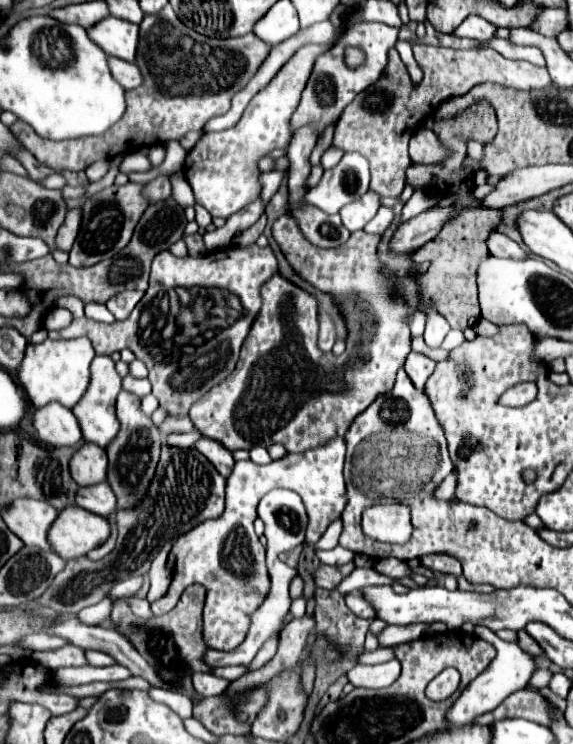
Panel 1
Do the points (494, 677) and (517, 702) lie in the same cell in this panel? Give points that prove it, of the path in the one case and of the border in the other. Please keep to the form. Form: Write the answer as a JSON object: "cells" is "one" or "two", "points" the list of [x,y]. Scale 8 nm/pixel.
{"cells":"two","points":[[472,724],[476,717],[492,712],[506,697],[528,686]]}

